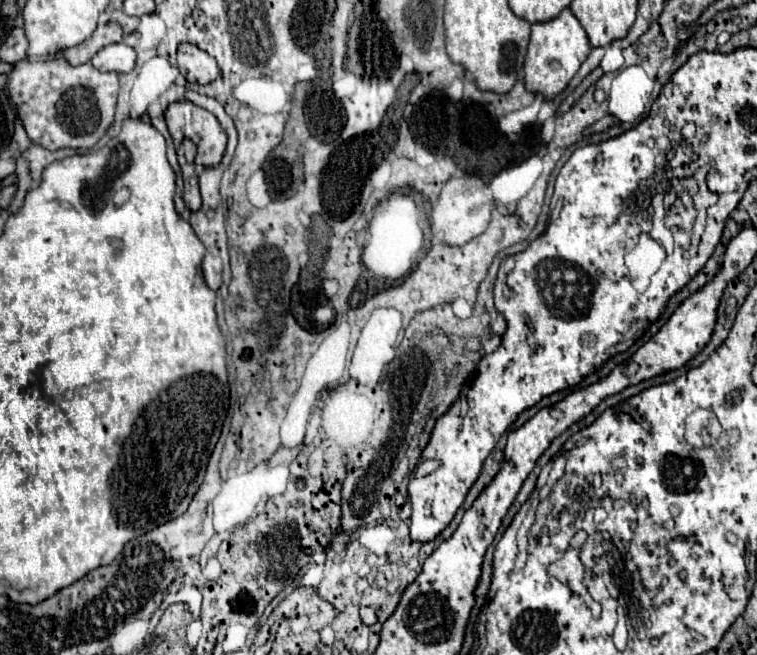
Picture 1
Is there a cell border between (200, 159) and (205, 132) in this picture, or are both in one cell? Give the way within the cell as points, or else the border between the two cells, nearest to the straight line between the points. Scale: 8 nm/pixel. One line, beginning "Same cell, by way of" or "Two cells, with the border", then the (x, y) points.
Same cell, by way of (204, 146)

